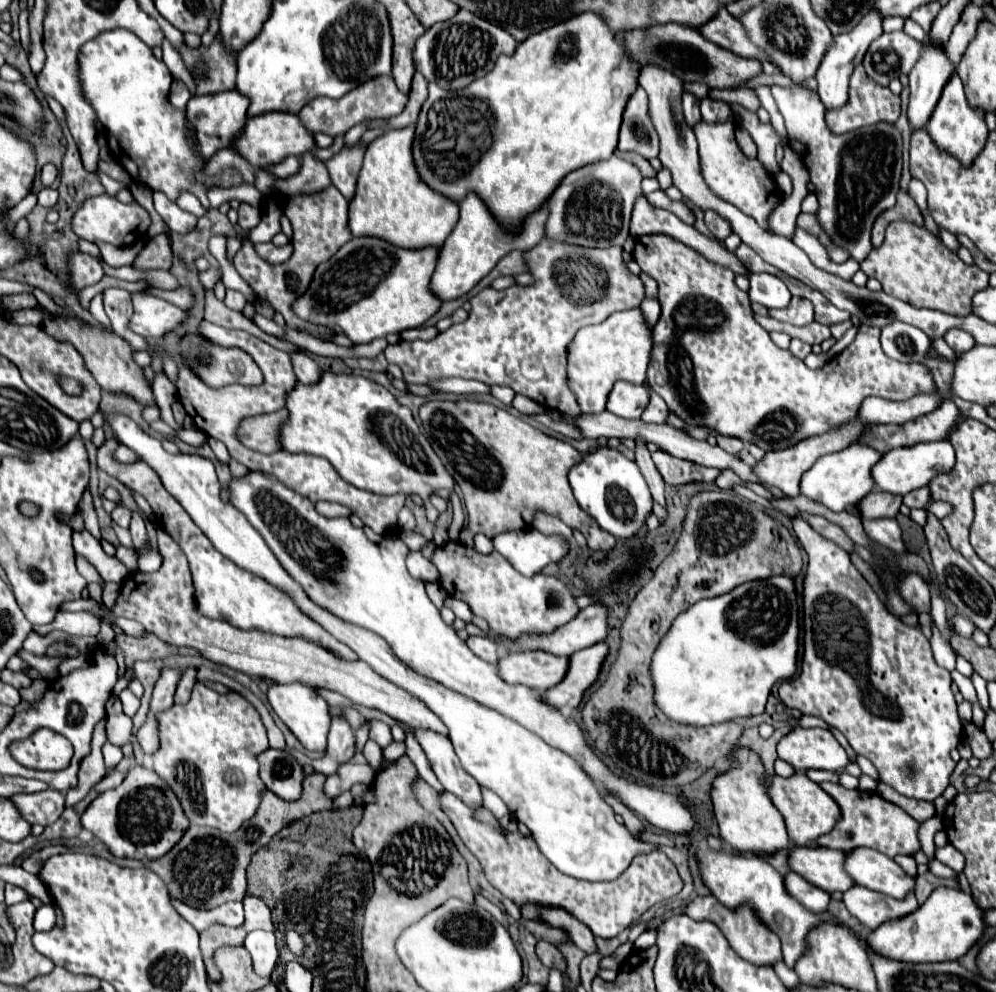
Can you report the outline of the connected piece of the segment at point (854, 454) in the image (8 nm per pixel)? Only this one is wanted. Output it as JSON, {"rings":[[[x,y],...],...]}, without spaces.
{"rings":[[[851,445],[831,455],[823,455],[807,473],[801,477],[801,495],[813,499],[815,503],[823,503],[831,511],[843,511],[849,505],[859,503],[871,489],[871,467],[881,459],[881,453],[867,445]]]}

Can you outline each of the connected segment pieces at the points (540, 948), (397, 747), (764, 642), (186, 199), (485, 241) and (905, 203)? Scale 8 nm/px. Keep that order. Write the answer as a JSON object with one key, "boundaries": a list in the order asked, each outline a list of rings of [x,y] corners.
{"boundaries":[[[[537,941],[537,955],[539,955],[539,959],[541,959],[543,965],[547,965],[547,967],[557,967],[559,971],[565,969],[565,959],[561,957],[559,949],[557,949],[553,943]]],[[[394,741],[386,748],[383,749],[382,754],[385,759],[388,761],[397,761],[399,757],[403,756],[406,753],[406,745],[404,742]]],[[[769,577],[735,587],[727,595],[703,599],[683,611],[665,637],[659,641],[649,673],[653,681],[653,701],[667,719],[679,725],[715,725],[735,717],[759,715],[765,709],[771,687],[779,679],[791,679],[797,671],[799,609],[791,577]]],[[[183,191],[183,193],[177,197],[177,205],[179,205],[181,209],[185,209],[185,211],[191,211],[191,213],[197,215],[197,217],[201,217],[201,215],[205,213],[205,207],[201,205],[201,201],[199,201],[193,193],[189,193],[189,191]]],[[[469,193],[459,203],[459,209],[461,209],[461,217],[459,217],[455,229],[451,231],[451,235],[447,237],[447,241],[443,243],[443,247],[439,249],[437,267],[431,277],[431,285],[429,285],[431,293],[437,299],[441,299],[443,303],[469,293],[495,267],[495,263],[503,255],[507,255],[511,249],[523,249],[523,251],[533,249],[535,243],[539,243],[543,239],[543,221],[547,219],[547,205],[543,205],[537,213],[527,217],[521,233],[511,235],[495,223],[489,209],[477,195]]],[[[899,191],[897,193],[897,203],[895,207],[883,211],[875,225],[873,225],[873,245],[879,247],[883,243],[883,235],[885,235],[885,227],[891,223],[891,221],[911,221],[918,226],[924,226],[924,218],[919,210],[919,207],[915,205],[915,201],[905,193],[905,191]]]]}

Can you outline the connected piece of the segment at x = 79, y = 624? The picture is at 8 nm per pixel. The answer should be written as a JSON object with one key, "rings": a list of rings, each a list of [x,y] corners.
{"rings":[[[57,613],[55,621],[49,623],[49,625],[41,625],[41,627],[35,627],[37,633],[49,633],[53,629],[61,629],[61,631],[67,631],[71,635],[77,635],[77,637],[83,637],[83,635],[97,635],[99,633],[99,617],[91,615],[91,613]]]}

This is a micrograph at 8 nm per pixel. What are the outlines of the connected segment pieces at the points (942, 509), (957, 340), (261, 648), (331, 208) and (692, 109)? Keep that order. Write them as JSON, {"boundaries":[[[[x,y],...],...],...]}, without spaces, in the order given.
{"boundaries":[[[[931,501],[927,507],[931,507],[931,513],[933,513],[937,519],[943,519],[943,517],[947,517],[947,515],[953,511],[951,503],[943,503],[943,501]]],[[[951,329],[951,331],[947,331],[947,335],[945,335],[943,339],[945,339],[947,345],[949,345],[951,349],[955,349],[957,353],[965,353],[965,351],[969,351],[969,349],[975,345],[973,337],[971,337],[969,333],[961,331],[961,329]]],[[[157,529],[157,535],[159,551],[163,557],[161,569],[157,573],[129,573],[123,581],[117,603],[111,609],[113,615],[135,619],[145,627],[147,633],[157,635],[167,645],[193,647],[205,659],[219,665],[227,665],[249,677],[267,677],[277,683],[303,683],[309,687],[325,687],[345,695],[357,705],[379,709],[409,727],[433,729],[447,735],[447,727],[443,725],[443,721],[431,709],[427,709],[423,701],[409,695],[405,689],[397,687],[385,677],[379,677],[363,661],[343,661],[331,651],[299,637],[275,637],[259,631],[239,631],[225,621],[211,621],[203,617],[191,601],[191,573],[187,569],[187,559],[183,557],[183,551],[161,529]]],[[[327,187],[327,189],[311,193],[311,195],[297,195],[297,197],[288,198],[285,202],[284,214],[293,225],[293,241],[291,241],[293,255],[289,261],[285,261],[281,265],[265,263],[251,245],[247,231],[259,223],[261,209],[247,205],[247,203],[241,203],[241,207],[239,207],[239,225],[243,227],[246,239],[234,256],[234,266],[240,276],[255,289],[257,297],[265,297],[275,307],[275,311],[283,313],[287,327],[293,327],[293,329],[305,327],[311,335],[323,335],[323,337],[333,335],[329,329],[319,329],[317,325],[305,325],[305,321],[299,321],[295,317],[295,313],[291,313],[291,301],[295,301],[295,297],[299,297],[299,293],[303,293],[303,289],[307,289],[317,265],[327,261],[339,247],[343,247],[351,239],[351,233],[347,229],[347,205],[349,205],[349,201],[335,187]]],[[[683,93],[683,115],[685,115],[685,123],[693,129],[699,121],[701,121],[701,113],[699,113],[699,99],[691,93]]]]}

